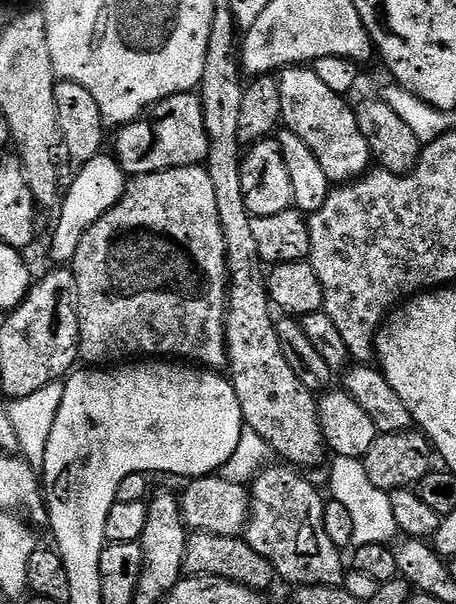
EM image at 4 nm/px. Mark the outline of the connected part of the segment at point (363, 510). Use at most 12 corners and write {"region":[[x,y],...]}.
{"region":[[335,456],[319,489],[351,514],[354,546],[391,544],[399,530],[389,492],[361,459]]}

